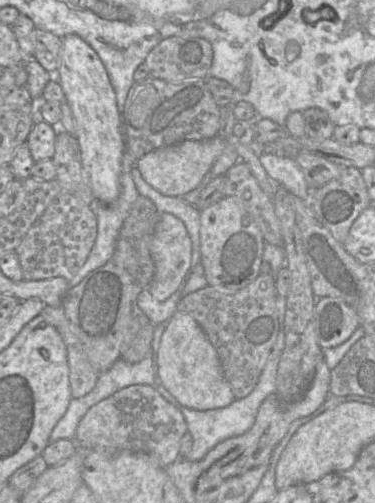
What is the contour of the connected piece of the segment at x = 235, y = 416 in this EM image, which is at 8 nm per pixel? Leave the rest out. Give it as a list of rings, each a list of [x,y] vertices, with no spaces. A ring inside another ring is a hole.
[[[283,296],[276,297],[275,302],[277,310],[277,318],[279,322],[279,330],[274,345],[270,351],[266,364],[260,373],[258,381],[249,395],[242,399],[235,399],[231,404],[223,408],[216,408],[212,410],[195,410],[184,407],[180,404],[163,385],[157,385],[153,383],[152,386],[156,391],[162,395],[170,404],[176,407],[183,415],[187,424],[188,432],[192,435],[193,445],[190,453],[180,459],[186,459],[188,461],[199,461],[218,443],[231,438],[244,434],[254,424],[258,409],[265,398],[271,395],[276,395],[276,375],[279,360],[285,345],[285,327],[284,317],[286,309],[286,298]]]

